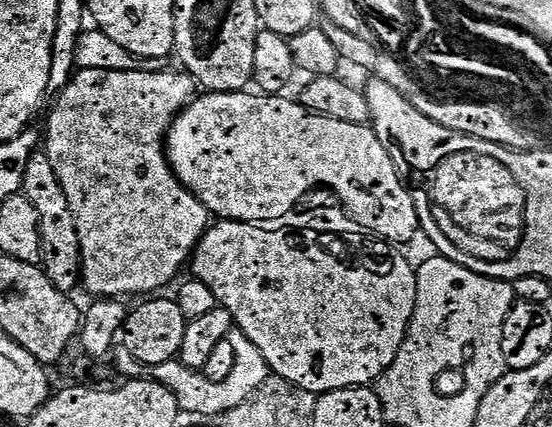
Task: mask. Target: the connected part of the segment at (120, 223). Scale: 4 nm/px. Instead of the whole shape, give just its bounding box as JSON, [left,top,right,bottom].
[44,68,212,298]

